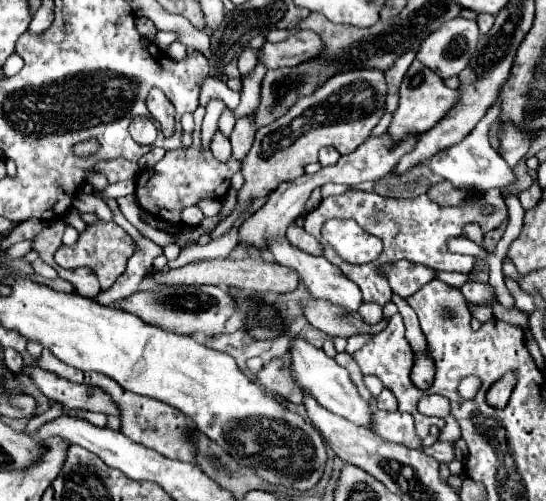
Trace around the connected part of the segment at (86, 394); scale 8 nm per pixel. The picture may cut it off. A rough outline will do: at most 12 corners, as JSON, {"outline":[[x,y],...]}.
{"outline":[[23,366],[40,391],[66,409],[120,415],[100,387],[70,383]]}

